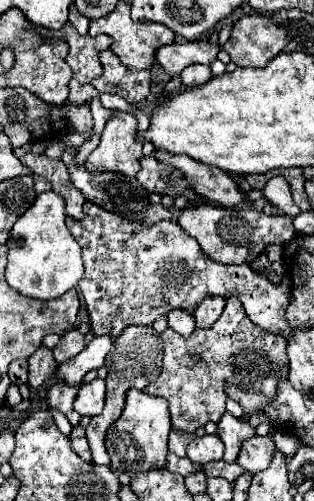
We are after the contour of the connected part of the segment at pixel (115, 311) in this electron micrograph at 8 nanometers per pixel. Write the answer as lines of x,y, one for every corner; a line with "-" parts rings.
93,202
83,204
83,220
67,216
67,228
81,246
85,274
77,284
89,312
95,336
121,336
127,326
151,326
159,316
173,310
195,312
207,296
237,296
247,316
263,330
289,338
293,328
285,320
289,274
277,286
265,276
255,274
247,264
223,266
205,256
195,238
191,238
175,220
141,226
127,222
117,212
105,210

